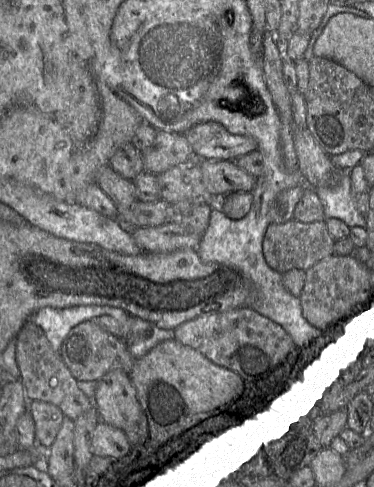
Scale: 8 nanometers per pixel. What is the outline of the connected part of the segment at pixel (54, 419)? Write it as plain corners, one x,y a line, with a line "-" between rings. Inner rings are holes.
42,401
30,403
29,412
34,419
39,443
48,451
55,442
65,417
55,405

